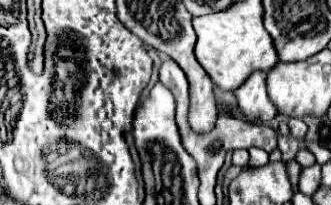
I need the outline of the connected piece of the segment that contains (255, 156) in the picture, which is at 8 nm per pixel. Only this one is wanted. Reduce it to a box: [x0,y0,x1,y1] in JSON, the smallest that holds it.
[248,148,268,166]

